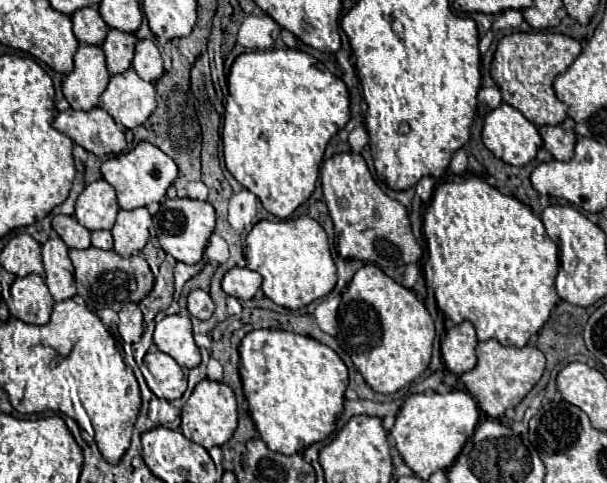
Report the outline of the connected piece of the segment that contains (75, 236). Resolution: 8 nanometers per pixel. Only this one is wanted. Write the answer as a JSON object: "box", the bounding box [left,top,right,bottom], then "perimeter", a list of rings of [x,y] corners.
{"box":[52,215,90,249],"perimeter":[[[56,215],[52,219],[52,227],[68,247],[72,247],[72,249],[88,249],[90,247],[90,231],[86,227],[82,227],[74,217]]]}

